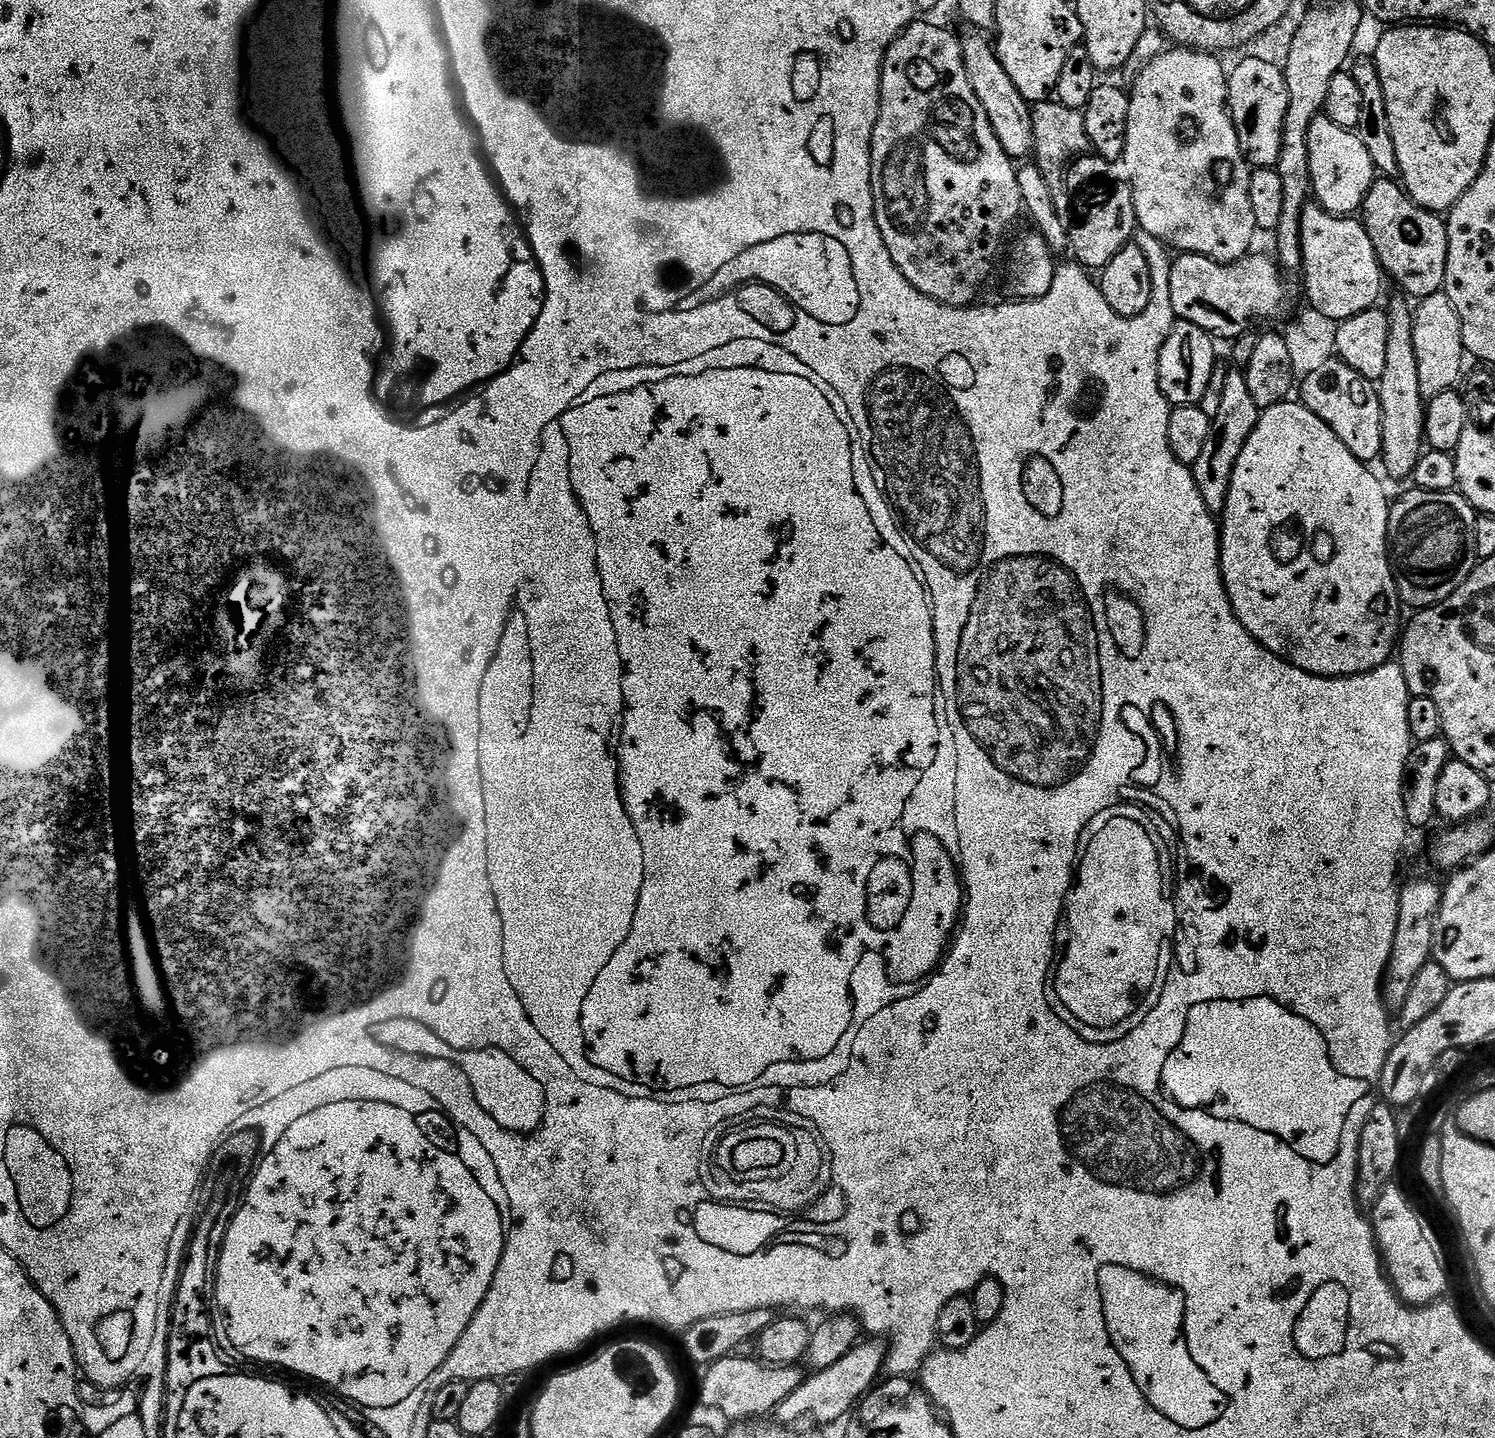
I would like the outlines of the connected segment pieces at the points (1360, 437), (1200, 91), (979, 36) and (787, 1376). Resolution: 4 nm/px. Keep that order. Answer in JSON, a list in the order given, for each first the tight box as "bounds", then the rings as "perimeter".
[{"bounds":[1302,358,1382,462],"perimeter":[[[1333,358],[1324,366],[1302,380],[1304,386],[1304,403],[1311,412],[1318,414],[1338,438],[1342,438],[1346,450],[1354,454],[1354,458],[1365,462],[1380,460],[1382,450],[1382,410],[1380,399],[1376,393],[1376,384],[1362,378],[1350,366],[1346,366],[1339,358]]]},{"bounds":[1122,46,1258,264],"perimeter":[[[1176,46],[1140,71],[1136,85],[1130,88],[1130,122],[1126,122],[1122,163],[1132,185],[1136,223],[1143,231],[1177,253],[1233,264],[1253,251],[1252,239],[1258,236],[1258,229],[1250,206],[1253,169],[1244,159],[1228,112],[1228,72],[1216,60],[1213,53]]]},{"bounds":[960,30,1036,161],"perimeter":[[[968,30],[968,33],[960,36],[960,45],[964,55],[966,78],[970,78],[970,86],[974,86],[974,94],[978,94],[982,110],[986,110],[986,118],[990,118],[990,126],[994,126],[994,134],[998,142],[1002,142],[1002,150],[1006,150],[1006,154],[1011,156],[1013,161],[1027,161],[1036,151],[1030,101],[1022,98],[1022,94],[1018,94],[1018,86],[1010,82],[1006,66],[1002,66],[993,41],[985,33]]]},{"bounds":[699,1354,806,1422],"perimeter":[[[734,1354],[707,1365],[705,1372],[708,1373],[700,1384],[699,1403],[722,1410],[729,1422],[752,1422],[764,1418],[767,1412],[768,1415],[775,1413],[776,1407],[786,1402],[786,1398],[790,1398],[790,1394],[794,1394],[806,1378],[805,1369],[795,1364],[775,1368],[773,1364],[763,1363],[759,1359],[747,1360]]]}]

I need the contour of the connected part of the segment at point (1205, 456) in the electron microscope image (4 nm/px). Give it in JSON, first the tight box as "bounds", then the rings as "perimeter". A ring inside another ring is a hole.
{"bounds":[1191,370,1261,514],"perimeter":[[[1228,370],[1222,393],[1222,403],[1218,414],[1212,417],[1210,439],[1196,464],[1191,465],[1194,482],[1198,482],[1198,490],[1202,494],[1202,502],[1213,514],[1223,513],[1226,506],[1226,494],[1230,494],[1230,478],[1234,474],[1234,466],[1238,462],[1238,454],[1242,454],[1242,446],[1246,446],[1246,438],[1258,426],[1261,409],[1250,394],[1250,386],[1246,386],[1243,371]]]}

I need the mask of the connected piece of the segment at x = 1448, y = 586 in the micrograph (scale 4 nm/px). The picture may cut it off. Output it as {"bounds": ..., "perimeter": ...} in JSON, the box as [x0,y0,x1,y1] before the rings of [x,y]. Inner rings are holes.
{"bounds":[1388,486,1478,610],"perimeter":[[[1417,486],[1412,490],[1397,500],[1395,497],[1391,505],[1388,551],[1401,601],[1419,610],[1450,598],[1470,578],[1478,563],[1474,546],[1474,522],[1478,513],[1459,491],[1428,492]]]}

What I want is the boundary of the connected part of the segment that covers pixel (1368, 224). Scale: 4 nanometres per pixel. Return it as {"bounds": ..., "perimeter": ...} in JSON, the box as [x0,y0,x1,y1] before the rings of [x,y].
{"bounds":[1362,178,1448,301],"perimeter":[[[1377,178],[1364,199],[1362,223],[1370,234],[1370,242],[1374,242],[1374,250],[1378,254],[1385,277],[1391,283],[1393,280],[1405,292],[1405,297],[1416,296],[1417,301],[1422,301],[1443,289],[1448,257],[1448,226],[1443,215],[1419,208],[1395,179]]]}

